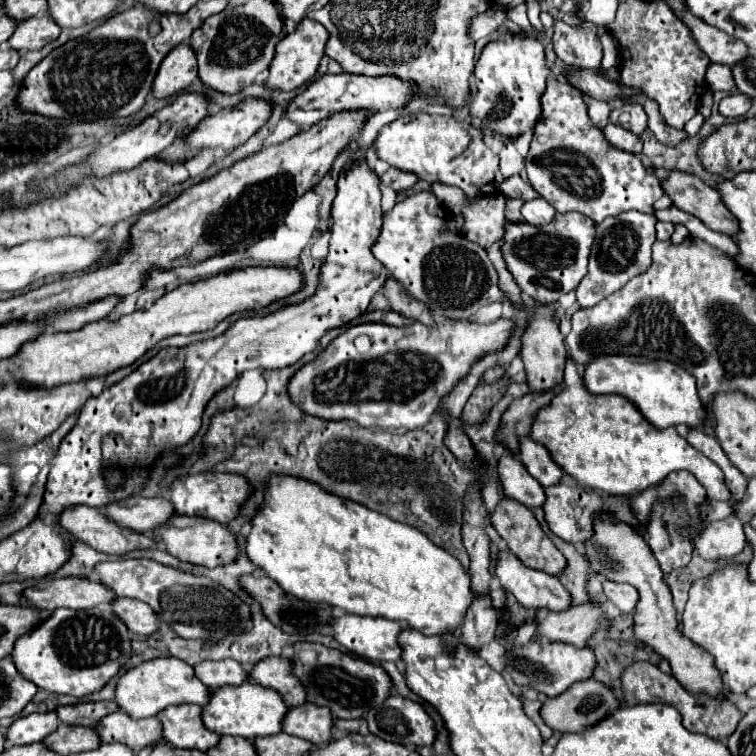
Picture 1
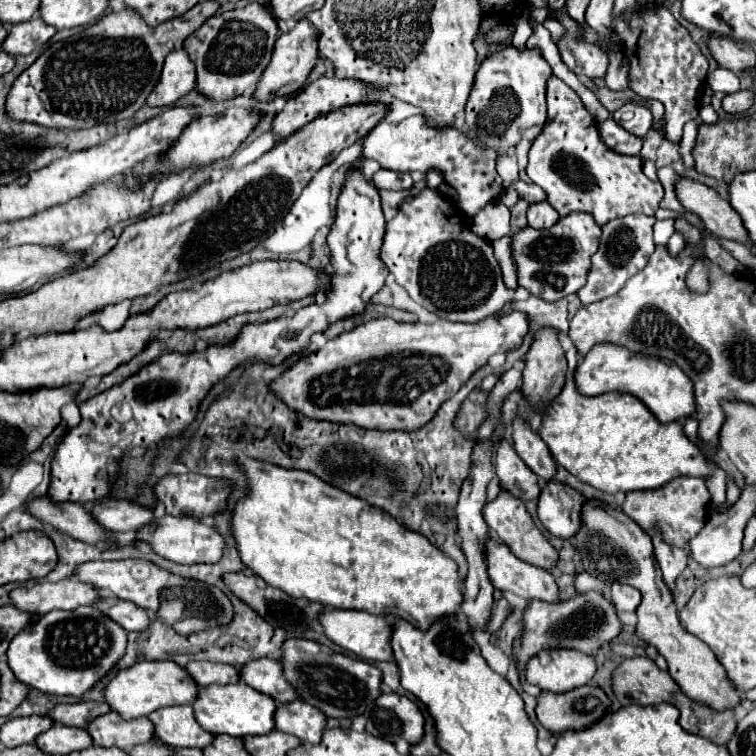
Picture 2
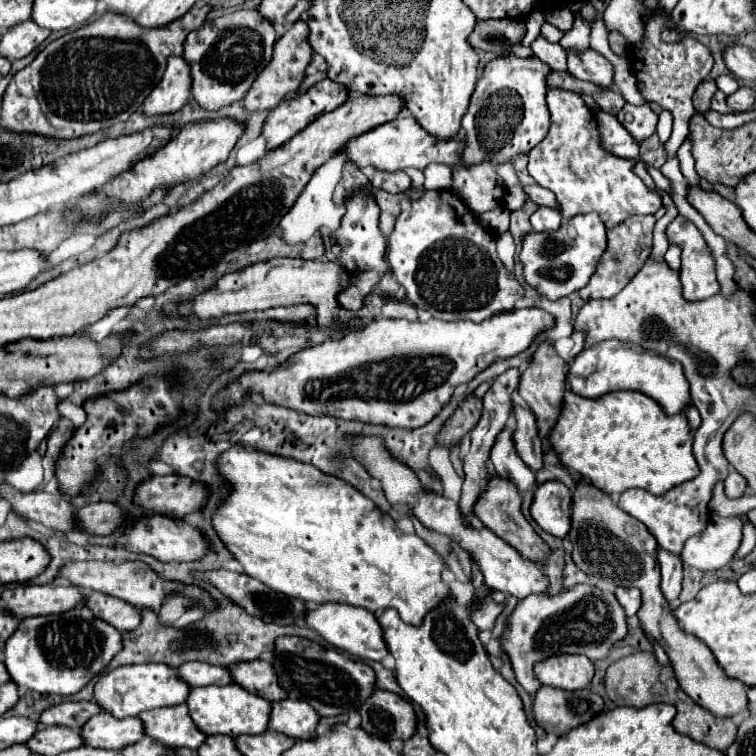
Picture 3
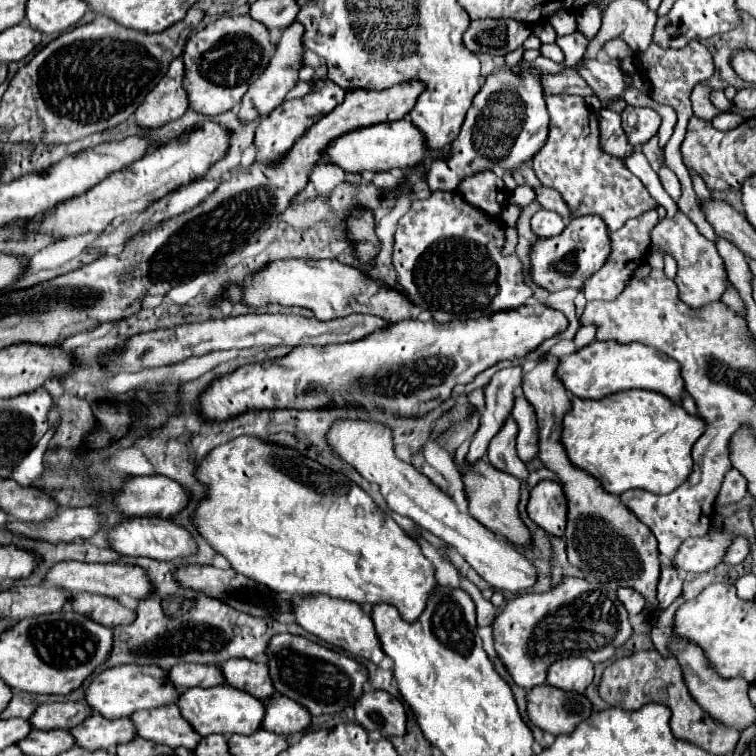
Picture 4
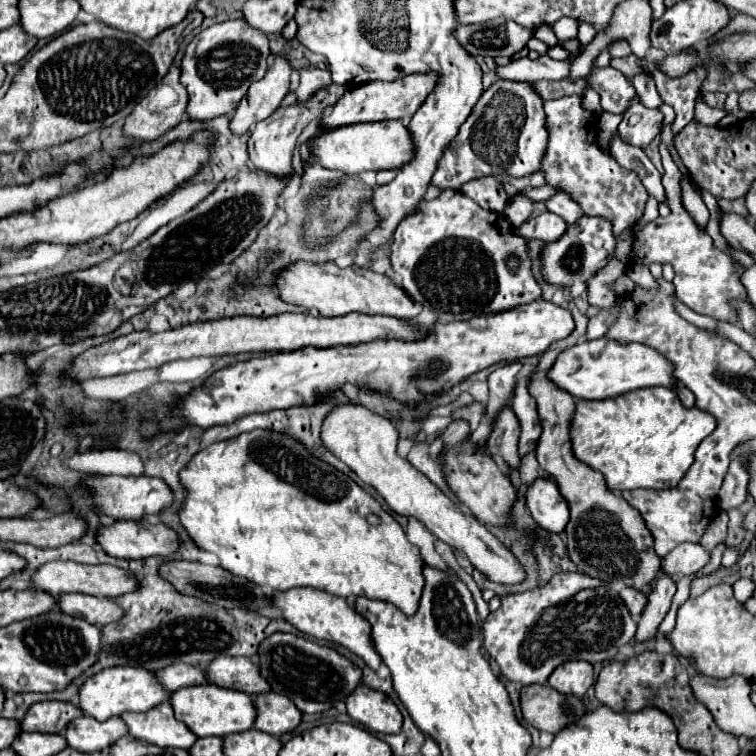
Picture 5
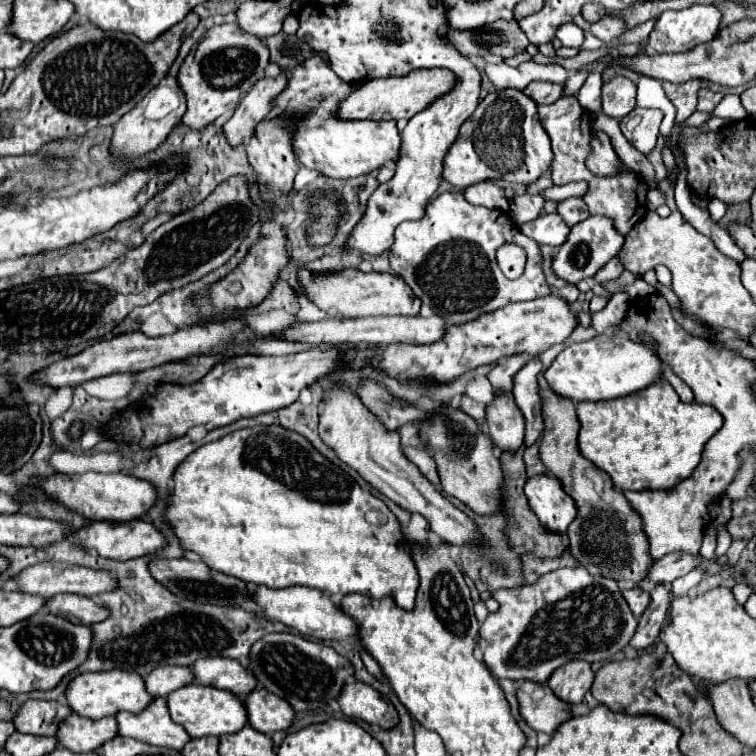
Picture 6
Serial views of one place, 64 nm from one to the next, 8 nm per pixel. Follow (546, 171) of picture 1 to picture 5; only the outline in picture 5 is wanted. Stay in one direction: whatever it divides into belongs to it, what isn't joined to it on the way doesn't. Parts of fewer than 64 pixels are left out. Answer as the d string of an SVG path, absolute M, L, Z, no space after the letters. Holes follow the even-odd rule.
M562 96L556 100L544 102L546 128L550 132L550 144L542 158L542 172L546 184L566 192L574 202L580 204L584 214L606 218L614 234L620 234L632 220L638 220L644 212L648 192L642 186L640 178L622 168L614 156L608 156L600 150L596 140L596 128L592 116L582 108L580 96Z

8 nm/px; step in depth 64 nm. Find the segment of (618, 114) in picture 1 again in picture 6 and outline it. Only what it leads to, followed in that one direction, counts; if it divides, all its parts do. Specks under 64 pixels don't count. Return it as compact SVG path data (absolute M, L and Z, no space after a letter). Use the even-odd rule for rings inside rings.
M636 106L628 116L620 120L620 130L634 148L648 154L656 146L662 118L664 114L660 110L646 110Z

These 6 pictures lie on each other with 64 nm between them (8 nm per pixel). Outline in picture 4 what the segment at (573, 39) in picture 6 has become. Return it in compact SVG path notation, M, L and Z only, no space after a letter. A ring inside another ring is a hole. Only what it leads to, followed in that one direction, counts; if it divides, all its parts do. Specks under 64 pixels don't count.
M560 10L548 18L548 24L558 32L558 36L572 34L576 30L576 18L570 10Z

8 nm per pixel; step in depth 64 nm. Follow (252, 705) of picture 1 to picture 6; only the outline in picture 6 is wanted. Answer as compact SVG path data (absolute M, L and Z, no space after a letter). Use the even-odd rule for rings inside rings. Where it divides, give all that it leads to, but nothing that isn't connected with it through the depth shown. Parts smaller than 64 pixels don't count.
M188 684L180 690L174 690L168 696L168 708L174 722L182 724L192 738L202 736L224 736L240 732L242 726L248 722L248 712L244 708L244 700L232 692L224 692L218 688L202 686L202 684Z

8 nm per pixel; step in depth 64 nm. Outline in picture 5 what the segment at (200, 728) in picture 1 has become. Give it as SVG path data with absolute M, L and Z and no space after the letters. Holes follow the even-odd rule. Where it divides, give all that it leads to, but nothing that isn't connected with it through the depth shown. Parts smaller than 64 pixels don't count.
M164 702L148 712L126 712L124 722L128 724L130 736L148 740L156 746L170 748L192 748L196 742L196 734L188 730L188 726L174 718L174 710L170 702Z

